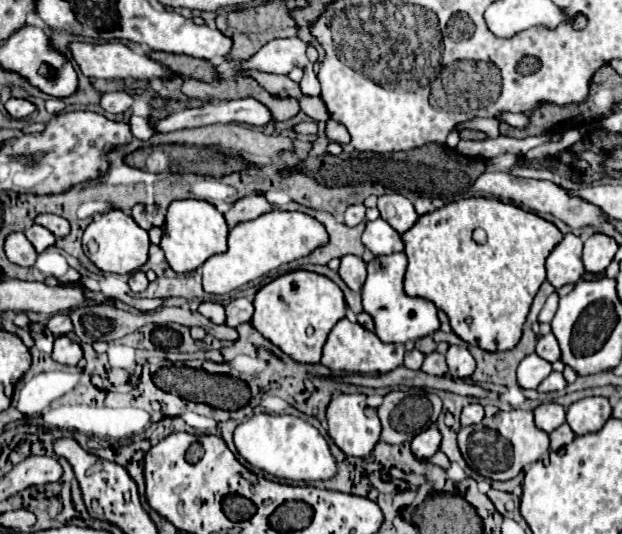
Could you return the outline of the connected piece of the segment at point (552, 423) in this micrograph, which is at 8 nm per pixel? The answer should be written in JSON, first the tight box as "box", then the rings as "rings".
{"box":[534,404,566,432],"rings":[[[540,404],[536,410],[534,410],[534,420],[536,420],[536,426],[544,432],[552,432],[556,430],[560,424],[566,422],[566,410],[560,406],[560,404]]]}

